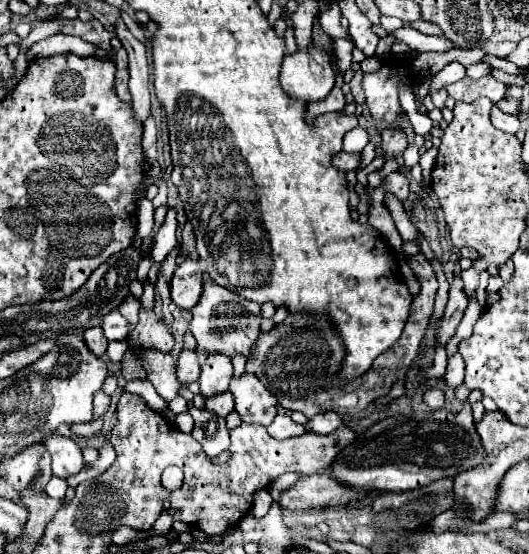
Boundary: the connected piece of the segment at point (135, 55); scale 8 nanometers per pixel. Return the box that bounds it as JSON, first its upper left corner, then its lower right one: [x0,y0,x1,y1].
[117,22,151,122]

